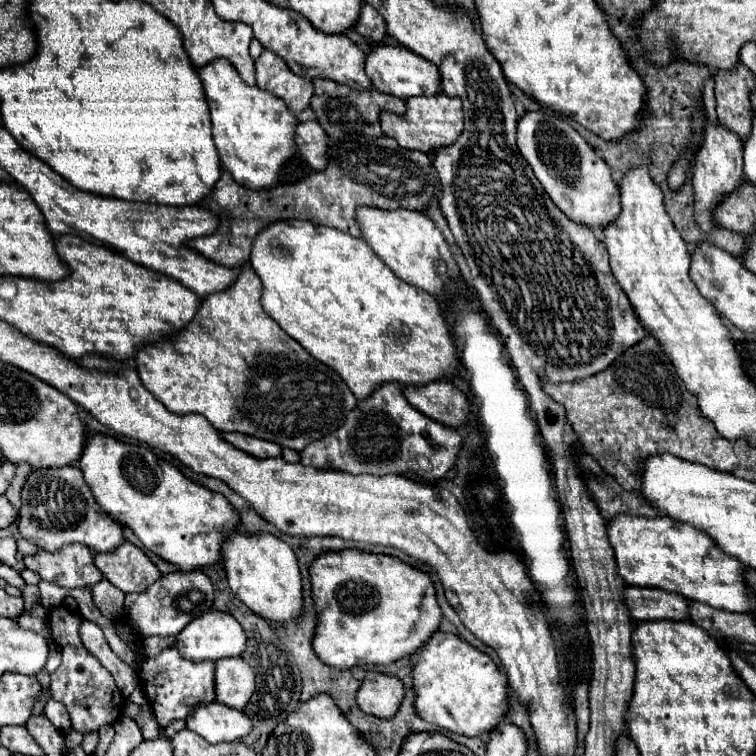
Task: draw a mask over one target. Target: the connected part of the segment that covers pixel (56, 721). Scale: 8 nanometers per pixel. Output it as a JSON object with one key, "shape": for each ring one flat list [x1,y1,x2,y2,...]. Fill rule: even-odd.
{"shape":[[50,698,48,704,46,704,46,708,44,708,44,714,46,714,46,718,48,718,56,728,60,728,60,732,72,730,70,716,68,716,68,710,64,708,64,704,60,704,60,702,56,702,56,700]]}

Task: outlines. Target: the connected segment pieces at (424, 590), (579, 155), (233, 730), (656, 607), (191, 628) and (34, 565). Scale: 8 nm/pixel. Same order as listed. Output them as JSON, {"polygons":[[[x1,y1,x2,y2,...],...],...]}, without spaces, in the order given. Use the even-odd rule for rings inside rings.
{"polygons":[[[360,550,322,552,310,564,310,584,318,616,312,648,332,668,390,664,410,656,442,620,430,578,394,556]],[[524,114,518,120,518,148,554,204,572,220,602,228,620,212,620,194,606,162,562,118,552,114]],[[210,702,192,710,192,714,186,718,186,728,210,744,218,744,246,736,252,724,244,712,232,710,218,702]],[[624,588,624,606,628,608,632,620,654,622,654,620,688,620,688,600,670,592,660,592,658,588]],[[208,610,202,616,198,616,196,620,192,620,192,624,188,624,188,628,180,632,180,636,176,636,176,648,186,660,216,662,220,658,240,656,242,650,246,648,246,636,244,636,242,626,230,614,220,612,220,610]],[[80,544,64,546,60,552,38,550,34,556,24,556,24,564,60,588,84,588,102,580,102,572,94,568,94,552]]]}

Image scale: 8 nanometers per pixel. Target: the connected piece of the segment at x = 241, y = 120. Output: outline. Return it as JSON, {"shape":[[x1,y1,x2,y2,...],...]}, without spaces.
{"shape":[[212,60,200,68,196,68,206,102,210,106,212,114,212,138,220,156,222,166,232,174,232,178,238,180,238,184,248,186,252,190,272,188,278,180,278,172,282,164,294,156,298,150,298,156,306,160,314,170,324,168,324,152,326,152,326,140,324,130,316,120,312,122,298,122,296,118,284,108,282,100,276,100,272,94,260,90,258,86,248,86,236,72,236,68,228,60]]}

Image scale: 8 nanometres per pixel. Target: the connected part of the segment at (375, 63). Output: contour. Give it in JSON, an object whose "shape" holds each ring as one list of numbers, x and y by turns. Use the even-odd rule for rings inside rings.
{"shape":[[374,44,370,52,366,52,366,76,372,86,380,92,388,92,392,96,400,96,402,100,410,96,434,96,440,90,440,74,436,66,412,50,394,46,394,44]]}

